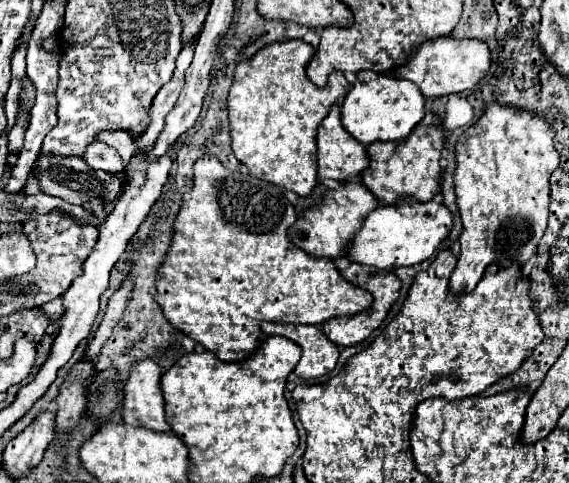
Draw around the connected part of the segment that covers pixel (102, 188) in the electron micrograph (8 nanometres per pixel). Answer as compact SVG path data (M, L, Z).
M39 153L37 163L35 163L35 177L37 177L43 193L53 195L53 197L61 197L73 205L85 205L91 199L111 201L117 197L117 193L121 189L121 183L111 173L91 169L81 157L63 157L63 155Z

